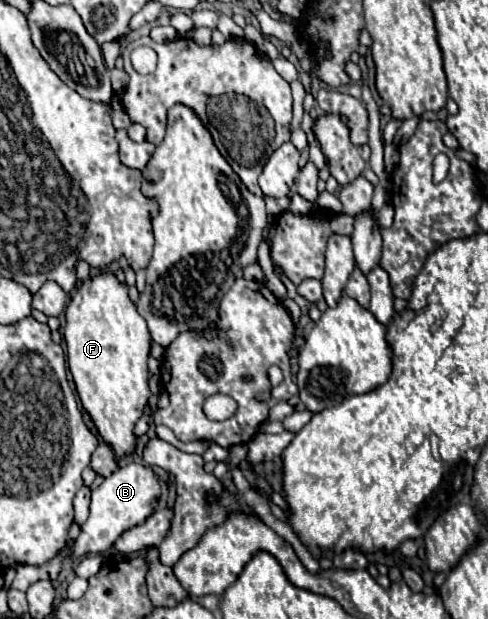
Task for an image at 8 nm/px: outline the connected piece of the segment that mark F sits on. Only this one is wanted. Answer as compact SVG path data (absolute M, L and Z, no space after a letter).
M110 270L98 272L96 276L84 280L80 288L72 294L72 300L66 308L66 326L64 326L64 340L66 340L66 358L68 368L72 372L76 392L82 400L82 406L88 410L90 418L96 424L98 434L104 442L108 442L116 450L116 458L130 454L136 446L134 424L144 412L144 406L150 398L148 390L148 356L150 356L150 332L146 320L136 312L134 302L128 296L128 284L118 280L116 274Z

